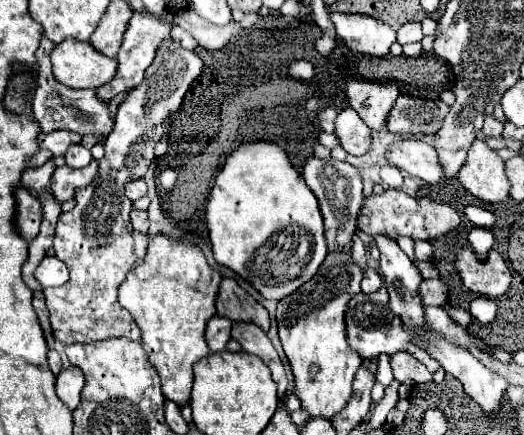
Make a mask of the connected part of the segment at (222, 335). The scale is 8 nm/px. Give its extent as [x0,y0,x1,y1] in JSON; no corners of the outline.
[206,315,232,351]

